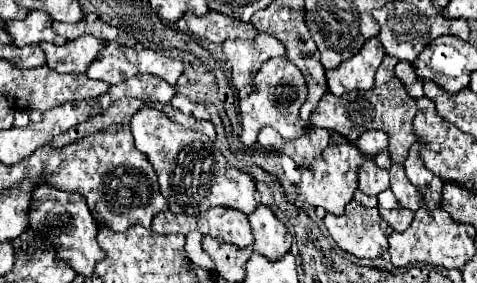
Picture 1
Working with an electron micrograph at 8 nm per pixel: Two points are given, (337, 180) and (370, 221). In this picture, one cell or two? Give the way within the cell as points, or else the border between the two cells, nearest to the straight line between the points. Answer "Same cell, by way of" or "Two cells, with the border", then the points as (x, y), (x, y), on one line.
Two cells, with the border (328, 214), (337, 216), (343, 215), (345, 213), (346, 205), (348, 205), (348, 203), (350, 203), (351, 200), (353, 200)

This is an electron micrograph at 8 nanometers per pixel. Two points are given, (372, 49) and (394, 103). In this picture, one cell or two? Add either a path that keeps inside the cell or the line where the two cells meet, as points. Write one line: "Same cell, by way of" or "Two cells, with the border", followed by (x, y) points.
Two cells, with the border (380, 66), (382, 64), (383, 58), (385, 57)

